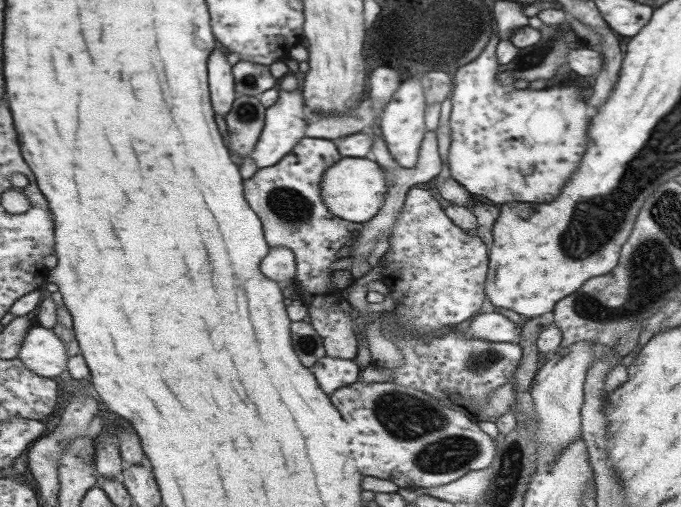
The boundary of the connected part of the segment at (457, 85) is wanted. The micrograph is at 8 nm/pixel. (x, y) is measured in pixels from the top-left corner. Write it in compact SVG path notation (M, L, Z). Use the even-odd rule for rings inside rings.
M494 36L494 44L490 44L490 48L486 48L486 52L482 52L482 56L478 56L472 63L466 64L466 68L460 68L453 78L452 91L452 110L450 115L450 138L452 142L449 148L449 169L453 180L462 184L470 195L484 196L495 204L506 204L506 202L552 202L564 188L564 184L568 182L568 178L572 176L572 172L576 172L576 168L580 166L580 160L586 152L588 146L588 118L592 118L592 114L584 112L584 104L582 104L582 88L576 86L554 86L554 88L546 88L546 90L518 90L514 86L502 86L498 84L496 76L498 76L498 58L496 58L496 42L498 36Z

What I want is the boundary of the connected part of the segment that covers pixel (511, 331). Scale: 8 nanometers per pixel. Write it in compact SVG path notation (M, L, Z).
M495 312L478 314L466 330L476 338L494 342L514 342L518 338L518 324Z

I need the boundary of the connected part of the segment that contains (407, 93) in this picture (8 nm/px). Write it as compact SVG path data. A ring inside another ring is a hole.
M412 78L401 84L381 114L378 131L385 140L394 160L404 168L416 166L418 150L420 150L424 132L426 132L425 110L426 101L422 83L418 78Z

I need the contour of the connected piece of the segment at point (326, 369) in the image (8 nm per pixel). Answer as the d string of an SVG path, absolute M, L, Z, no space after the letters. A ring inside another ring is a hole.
M327 355L311 366L310 370L314 372L315 376L318 376L319 384L322 384L324 392L328 392L330 396L339 388L357 382L361 371L354 360L332 358Z

